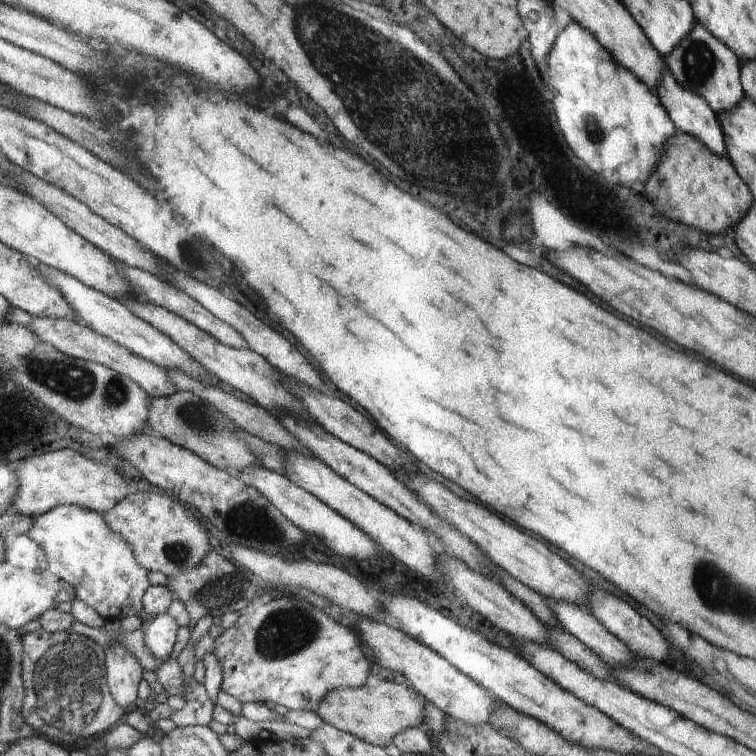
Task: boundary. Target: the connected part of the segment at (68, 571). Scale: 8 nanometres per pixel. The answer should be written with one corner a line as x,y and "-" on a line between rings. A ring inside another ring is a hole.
62,505
45,515
35,517
34,528
29,534
46,550
51,566
49,571
58,579
72,584
76,596
104,619
130,618
145,610
145,596
153,586
150,580
151,570
139,561
131,542
109,525
105,513
78,505

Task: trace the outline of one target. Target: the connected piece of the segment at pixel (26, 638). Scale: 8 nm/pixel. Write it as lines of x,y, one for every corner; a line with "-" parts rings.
44,627
23,636
27,701
23,710
34,728
62,744
74,744
80,736
106,734
126,714
109,685
107,652
97,640
76,632
55,633

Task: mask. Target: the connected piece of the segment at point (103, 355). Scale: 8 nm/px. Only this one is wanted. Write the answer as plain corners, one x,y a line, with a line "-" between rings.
37,317
30,328
34,329
43,338
43,342
53,344
58,350
70,356
97,362
114,368
114,370
122,374
131,376
156,399
162,397
168,398
179,391
175,378
169,373
166,367
160,366
158,363
132,352
132,350
126,348
126,345
122,346
118,344
117,340
111,339
109,336
94,330
90,325
65,318

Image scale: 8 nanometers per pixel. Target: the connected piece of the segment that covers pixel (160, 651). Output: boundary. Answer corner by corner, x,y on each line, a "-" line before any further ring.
164,613
157,615
145,630
148,646
158,658
170,658
178,644
178,629
178,620
172,614

